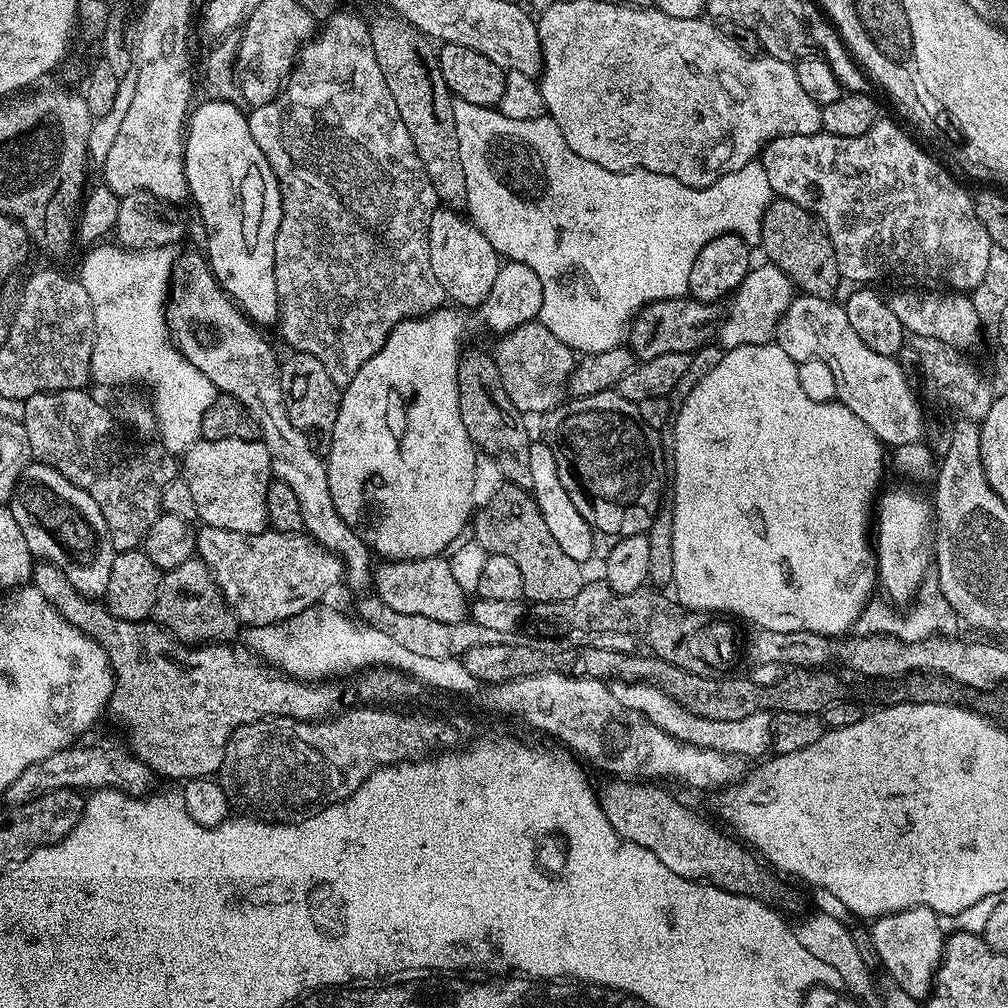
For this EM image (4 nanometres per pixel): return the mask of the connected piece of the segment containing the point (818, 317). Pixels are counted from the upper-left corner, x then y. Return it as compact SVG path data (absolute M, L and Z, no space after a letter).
M803 294L792 299L786 314L780 319L780 324L776 328L775 339L780 348L786 350L786 354L790 354L790 358L797 362L817 360L818 363L825 364L829 374L832 375L832 384L836 387L835 399L846 405L854 414L858 414L858 418L862 418L862 422L866 422L866 426L874 430L881 444L897 446L923 441L924 416L920 413L920 404L916 401L911 386L908 385L907 374L900 369L901 361L886 354L874 354L874 350L870 350L870 346L866 346L866 342L862 342L862 338L858 338L858 334L850 326L843 303L835 304L836 302L832 298L823 300L817 296Z

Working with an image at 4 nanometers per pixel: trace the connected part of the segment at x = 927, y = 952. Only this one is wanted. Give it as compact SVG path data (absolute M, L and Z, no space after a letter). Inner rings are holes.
M919 907L875 917L870 924L874 947L878 950L883 971L892 972L891 983L896 986L903 985L905 972L908 975L908 991L920 998L931 993L934 973L944 958L946 931L940 925L940 920L941 917L934 910Z

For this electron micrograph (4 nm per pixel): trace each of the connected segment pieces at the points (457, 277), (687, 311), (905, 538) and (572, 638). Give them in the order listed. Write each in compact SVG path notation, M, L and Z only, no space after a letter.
M440 206L430 218L430 267L442 285L445 297L453 305L461 309L475 309L486 298L486 294L490 294L490 286L494 286L494 278L498 278L502 258L494 246L486 242L471 219L464 217L463 220L460 215L459 211Z
M687 295L647 304L637 312L636 319L630 325L630 347L637 361L658 358L658 354L697 352L717 335L722 319L720 307L719 303L703 304L701 300L691 299Z
M915 487L888 488L879 493L874 508L874 551L878 584L889 601L908 600L921 591L920 583L934 564L934 504Z
M376 595L368 596L359 600L356 606L355 615L365 624L373 626L376 630L382 630L390 638L396 639L403 647L408 647L417 655L426 655L430 658L462 658L466 651L473 649L474 646L486 645L514 645L530 646L547 653L560 653L568 649L587 647L590 643L593 647L614 650L618 653L633 655L638 647L638 641L635 636L623 634L618 631L597 632L590 635L586 631L570 631L563 637L536 637L533 633L522 634L523 631L504 631L487 629L486 626L477 624L472 619L462 622L441 622L434 618L423 617L422 614L401 614L386 606Z

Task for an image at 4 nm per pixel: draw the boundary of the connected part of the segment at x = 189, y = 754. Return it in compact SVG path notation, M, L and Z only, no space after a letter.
M43 562L33 563L32 566L32 579L30 581L31 587L36 588L38 590L38 594L42 594L42 598L46 598L46 602L50 602L50 606L54 606L68 621L70 621L75 628L80 628L84 633L86 633L90 638L94 638L94 642L98 642L102 646L102 650L108 655L108 661L110 662L110 666L112 667L112 696L108 699L108 706L106 709L107 715L110 717L113 716L114 719L117 720L118 723L124 727L124 732L128 735L128 744L127 747L130 749L133 756L138 757L138 759L144 763L150 771L152 771L157 777L165 776L168 780L180 780L179 782L187 782L190 780L197 780L198 778L202 778L203 776L207 776L209 778L215 777L217 773L220 771L220 767L224 765L224 755L226 754L226 750L228 749L228 743L232 741L232 736L236 731L239 730L242 726L246 726L247 724L253 724L254 722L258 722L259 720L267 720L273 716L289 716L290 718L294 718L295 720L323 720L329 714L335 713L337 709L341 707L340 704L340 688L339 683L336 682L305 682L302 680L296 680L292 676L285 676L283 672L277 670L273 665L265 662L259 655L253 654L247 647L241 646L241 648L232 648L236 646L229 646L227 643L221 642L218 644L201 644L199 646L193 646L190 644L183 644L182 641L177 640L175 636L172 635L171 632L168 631L167 628L161 626L159 623L153 622L151 619L147 620L123 620L122 618L118 618L113 614L108 608L107 603L101 602L99 599L93 598L91 596L87 596L86 594L82 594L78 590L74 590L74 585L71 584L70 578L66 578L66 574L62 574L62 570L58 570L58 566L54 566L53 564L46 564Z

